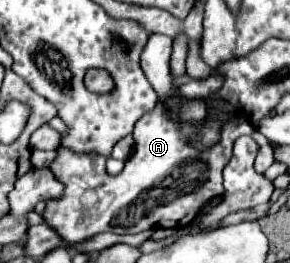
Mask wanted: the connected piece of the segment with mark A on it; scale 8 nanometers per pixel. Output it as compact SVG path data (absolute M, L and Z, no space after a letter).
M152 34L142 50L140 66L152 88L158 92L160 102L152 112L144 114L136 122L134 154L126 160L126 166L120 174L108 174L105 170L104 156L68 152L68 148L60 148L56 160L50 164L50 170L56 174L60 182L66 184L66 190L62 198L46 202L44 218L46 224L50 224L66 242L78 244L98 232L136 234L146 228L188 226L212 198L222 196L222 170L232 158L234 140L238 140L240 136L248 134L256 138L259 151L254 168L257 172L266 172L274 162L274 152L268 140L258 140L260 134L244 116L232 118L224 126L220 144L212 146L206 152L198 152L182 140L178 128L174 126L174 118L170 118L168 112L164 112L164 102L170 96L180 96L170 76L170 52L172 38L162 34Z

